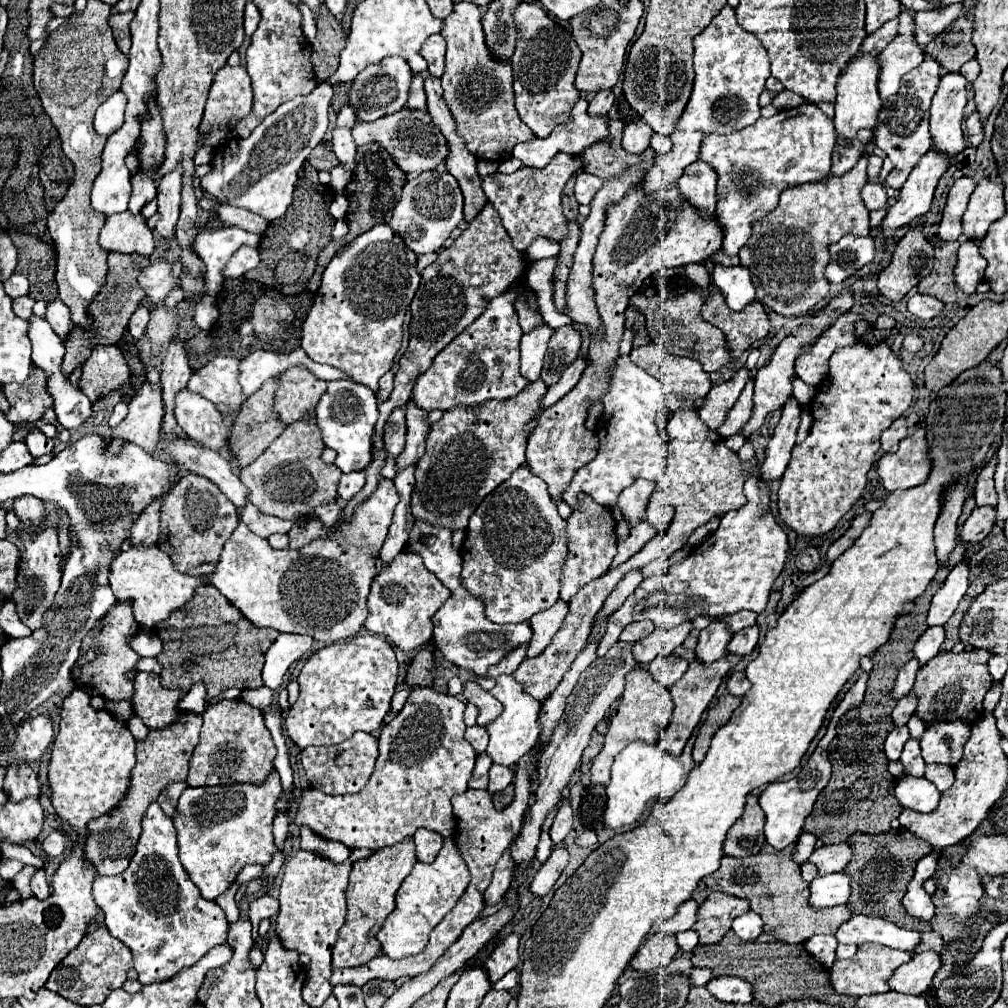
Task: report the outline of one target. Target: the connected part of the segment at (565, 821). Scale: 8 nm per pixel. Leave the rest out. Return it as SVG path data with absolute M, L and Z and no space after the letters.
M562 804L556 812L552 826L550 826L552 842L558 846L568 836L570 830L572 830L572 808L570 808L570 804Z

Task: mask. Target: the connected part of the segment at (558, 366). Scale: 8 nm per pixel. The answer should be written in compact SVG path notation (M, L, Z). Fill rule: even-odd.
M562 326L552 334L540 374L546 386L554 386L554 382L558 382L566 366L570 366L580 356L580 346L582 334L574 326Z

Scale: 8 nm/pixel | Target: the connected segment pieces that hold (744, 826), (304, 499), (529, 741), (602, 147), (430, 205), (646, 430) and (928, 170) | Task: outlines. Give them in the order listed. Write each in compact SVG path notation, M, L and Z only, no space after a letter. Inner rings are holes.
M754 794L746 800L744 814L736 820L736 824L728 830L724 852L734 858L746 858L758 854L764 846L764 812Z
M294 422L262 452L262 456L240 472L242 484L250 490L250 502L264 514L296 522L312 508L338 500L336 484L342 472L334 464L324 464L320 454L324 442L316 424Z
M500 676L490 690L494 698L498 698L504 706L502 714L494 722L486 726L490 734L490 744L486 748L486 754L494 760L494 764L512 766L516 764L538 740L540 736L540 724L538 724L538 702L522 690L522 684L514 676Z
M610 120L610 142L596 142L594 146L588 146L588 150L582 154L584 160L584 172L590 172L606 182L606 178L618 178L626 166L638 166L642 162L640 156L632 156L620 146L624 122Z
M422 172L414 180L408 180L402 190L402 198L394 208L390 226L402 236L406 246L416 254L428 254L442 248L452 230L458 228L462 216L462 192L458 182L448 172Z
M624 330L616 358L616 368L610 372L612 374L610 388L602 396L604 414L596 428L598 454L590 464L582 466L574 474L570 486L562 494L564 502L574 510L580 508L578 494L588 494L596 504L610 508L616 506L618 494L630 484L634 484L638 478L656 482L664 474L666 448L656 428L656 414L662 402L662 384L630 360L630 350L632 350L632 332Z
M930 150L930 152L918 162L918 166L910 172L908 182L900 188L900 196L898 196L896 204L888 208L888 214L886 214L886 218L884 218L882 224L880 224L882 238L884 238L884 256L882 256L882 262L880 262L874 270L868 272L868 276L876 276L876 274L880 274L880 272L890 264L890 260L892 260L892 246L894 246L894 232L896 232L898 228L906 226L906 224L912 224L914 218L924 216L924 214L930 210L930 204L932 204L932 198L934 198L936 184L938 184L940 176L946 172L946 168L948 168L946 158L942 158L942 156L938 156L934 150Z

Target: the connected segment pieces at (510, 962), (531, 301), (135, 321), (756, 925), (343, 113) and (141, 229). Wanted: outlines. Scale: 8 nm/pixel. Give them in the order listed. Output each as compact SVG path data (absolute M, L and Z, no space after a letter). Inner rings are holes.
M510 934L502 940L502 944L496 946L496 950L490 954L490 958L484 964L484 970L490 978L492 984L496 984L510 968L516 968L516 964L520 962L518 956L518 942L520 936L518 934Z
M522 274L510 288L510 292L516 294L516 312L518 312L518 320L520 320L520 328L524 334L528 334L532 328L536 326L542 326L544 320L540 316L540 310L538 310L538 304L536 304L536 298L534 298L534 292L530 290L528 282L526 282L526 276Z
M140 306L140 308L132 314L132 318L130 318L130 322L128 322L128 332L130 332L134 338L140 338L140 336L144 334L144 330L146 330L148 320L150 320L148 308L146 308L146 306Z
M746 912L732 922L732 930L742 938L742 940L754 940L762 934L762 918L756 912Z
M342 106L338 112L338 126L354 126L356 124L356 114L350 106Z
M128 210L122 214L112 214L100 230L100 246L108 252L136 252L140 256L148 256L154 252L152 230L146 226L142 214L132 214Z

